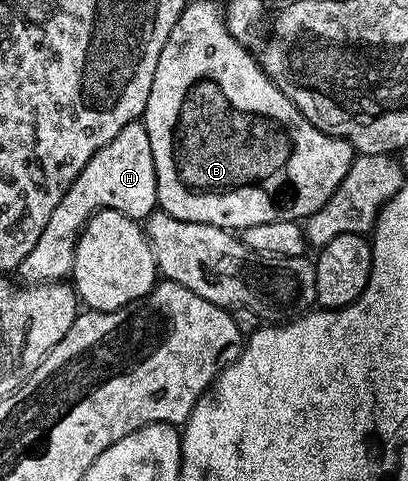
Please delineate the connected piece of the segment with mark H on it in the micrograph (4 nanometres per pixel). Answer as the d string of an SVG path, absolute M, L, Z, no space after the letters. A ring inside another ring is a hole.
M141 121L130 122L104 148L100 148L84 164L80 176L68 188L68 192L56 204L36 248L24 256L16 274L23 283L61 282L71 277L74 268L74 249L86 221L98 210L118 210L131 216L149 216L158 206L156 168L152 160L152 144L148 144L148 132Z

